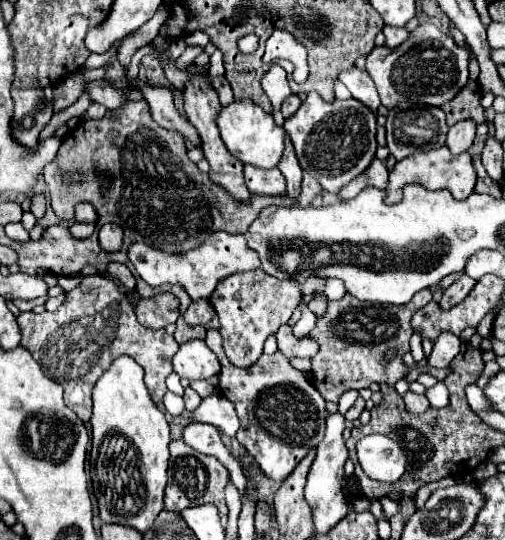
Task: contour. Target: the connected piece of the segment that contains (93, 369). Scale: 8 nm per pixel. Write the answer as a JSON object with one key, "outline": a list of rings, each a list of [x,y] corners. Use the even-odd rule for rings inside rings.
{"outline":[[[87,275],[83,281],[69,291],[67,299],[55,313],[21,313],[17,317],[21,329],[21,345],[25,345],[33,359],[41,365],[43,373],[65,389],[65,403],[77,413],[83,423],[91,419],[91,391],[101,377],[101,373],[119,357],[131,355],[145,369],[145,383],[159,405],[167,393],[165,379],[173,373],[173,355],[177,351],[177,341],[165,329],[153,331],[137,323],[135,311],[131,309],[127,295],[111,279],[101,275]],[[79,295],[79,317],[77,317],[77,299]]]}

